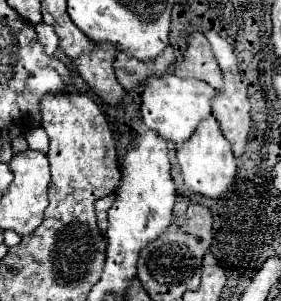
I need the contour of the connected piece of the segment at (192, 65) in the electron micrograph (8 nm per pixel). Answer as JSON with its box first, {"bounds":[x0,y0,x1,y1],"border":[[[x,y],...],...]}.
{"bounds":[174,33,224,91],"border":[[[192,33],[188,37],[188,49],[184,53],[184,61],[176,67],[174,73],[182,79],[188,79],[188,77],[202,79],[208,85],[212,85],[216,91],[224,87],[218,61],[214,59],[212,47],[202,33]]]}

